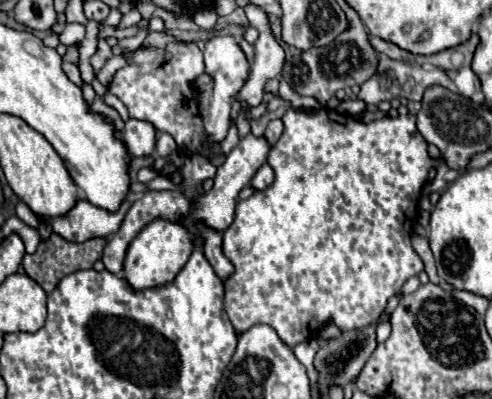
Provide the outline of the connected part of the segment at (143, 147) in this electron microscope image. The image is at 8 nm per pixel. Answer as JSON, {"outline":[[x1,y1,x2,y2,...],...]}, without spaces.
{"outline":[[130,119,124,125,122,141,132,157,150,157,156,145,156,129,146,121]]}

